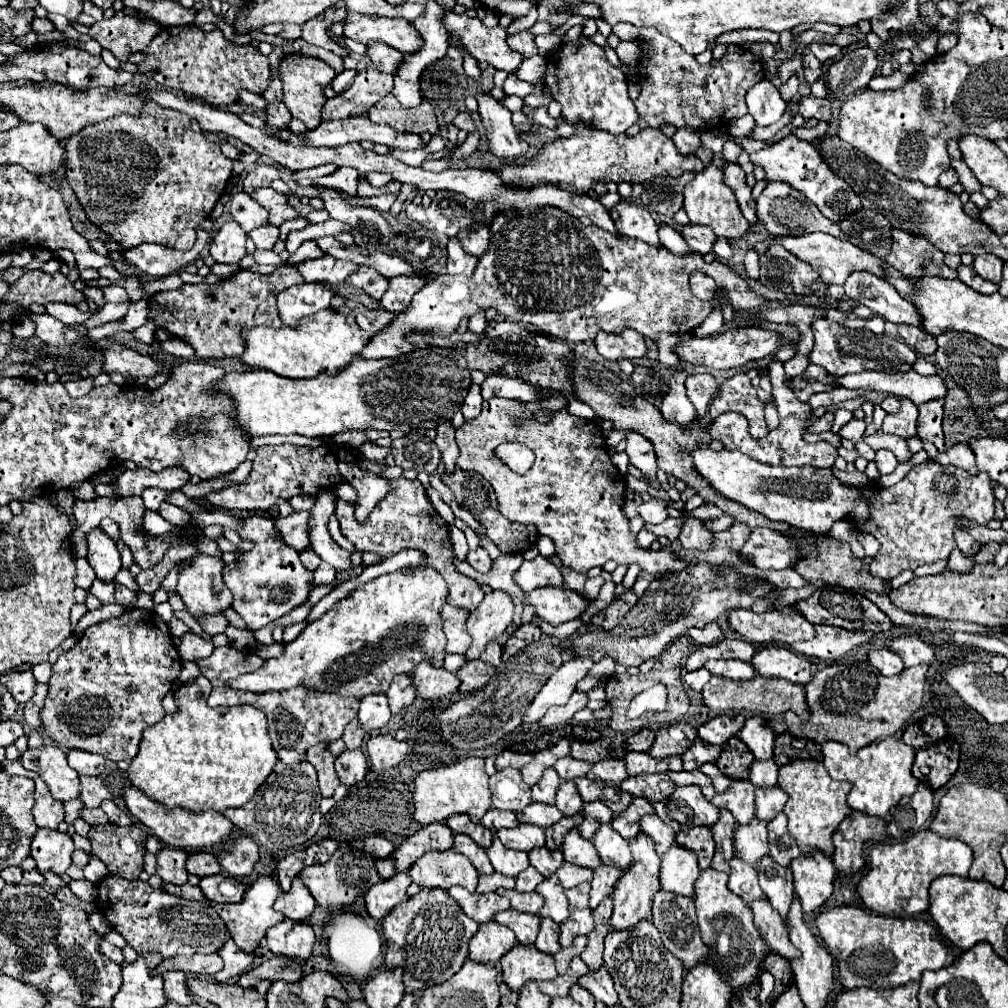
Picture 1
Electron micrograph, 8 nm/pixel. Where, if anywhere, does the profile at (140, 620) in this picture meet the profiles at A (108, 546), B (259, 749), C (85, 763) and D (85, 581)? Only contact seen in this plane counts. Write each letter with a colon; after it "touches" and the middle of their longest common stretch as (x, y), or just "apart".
A: apart
B: touches (141, 736)
C: touches (88, 752)
D: apart

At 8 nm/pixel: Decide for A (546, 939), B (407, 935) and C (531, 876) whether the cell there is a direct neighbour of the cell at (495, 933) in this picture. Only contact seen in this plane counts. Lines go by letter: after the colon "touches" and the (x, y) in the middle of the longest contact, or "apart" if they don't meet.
A: apart
B: touches (470, 941)
C: apart

